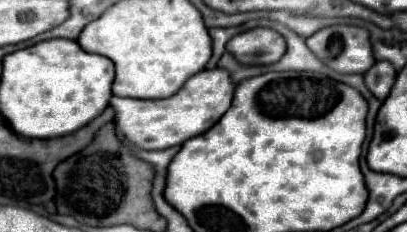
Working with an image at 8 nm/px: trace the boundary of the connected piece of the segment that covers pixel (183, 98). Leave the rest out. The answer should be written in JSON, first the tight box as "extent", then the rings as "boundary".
{"extent":[110,67,236,149],"boundary":[[[222,67],[204,69],[190,77],[184,87],[166,99],[130,99],[130,97],[112,97],[110,105],[116,111],[116,125],[120,131],[140,149],[168,149],[182,145],[190,137],[196,137],[208,131],[230,107],[234,97],[236,81]]]}

